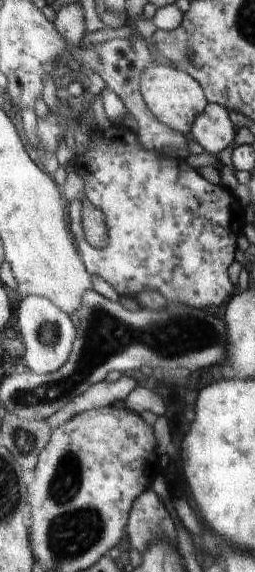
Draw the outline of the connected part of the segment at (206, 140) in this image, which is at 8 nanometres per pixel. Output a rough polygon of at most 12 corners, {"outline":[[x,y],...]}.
{"outline":[[208,103],[191,132],[206,152],[224,151],[237,135],[229,111]]}

